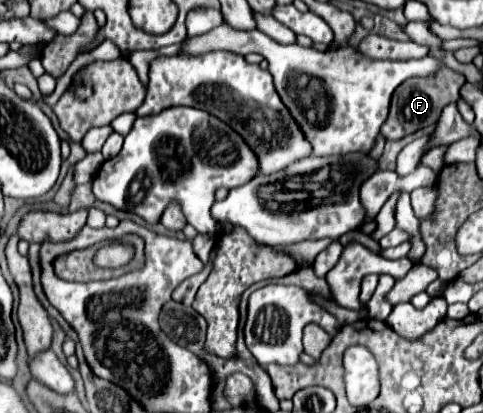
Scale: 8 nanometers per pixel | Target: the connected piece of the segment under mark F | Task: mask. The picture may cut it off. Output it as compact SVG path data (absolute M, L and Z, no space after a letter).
M444 67L436 73L436 77L430 79L408 79L402 83L402 87L396 89L394 97L392 97L392 105L390 105L390 115L386 119L386 123L382 125L382 135L390 141L398 141L406 135L416 133L418 129L424 127L434 127L440 119L442 109L460 99L460 87L466 83L466 77L462 73L452 71L450 67Z

